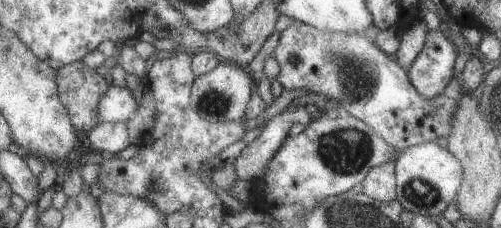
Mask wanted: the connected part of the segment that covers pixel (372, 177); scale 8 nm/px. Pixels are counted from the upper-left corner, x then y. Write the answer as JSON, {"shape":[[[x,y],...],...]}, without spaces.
{"shape":[[[386,162],[372,168],[361,181],[362,193],[376,202],[395,199],[395,162]]]}

